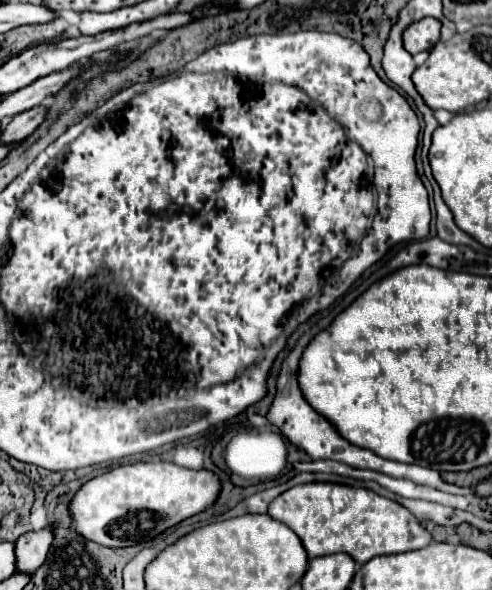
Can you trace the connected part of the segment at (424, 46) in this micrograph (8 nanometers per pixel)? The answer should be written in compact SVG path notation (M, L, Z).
M422 18L406 26L404 34L404 48L410 54L418 54L422 50L430 50L440 40L440 22L436 18Z

